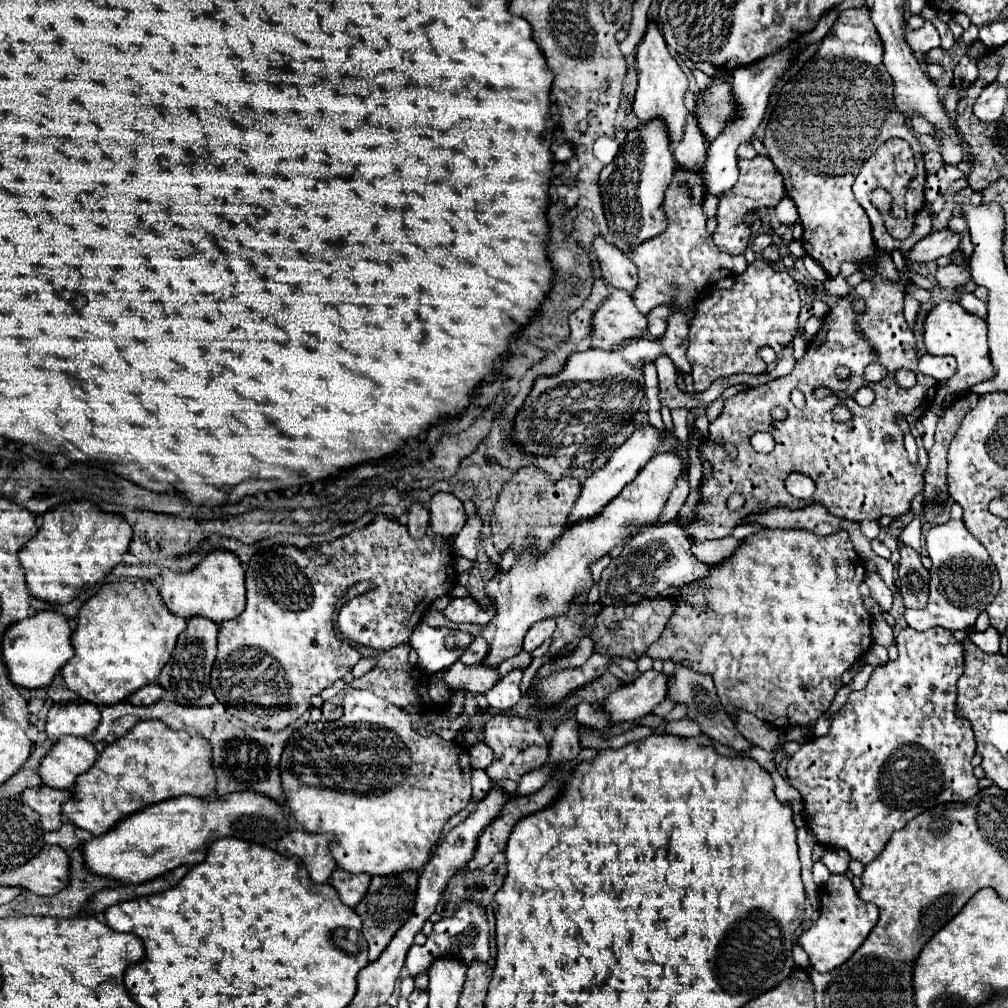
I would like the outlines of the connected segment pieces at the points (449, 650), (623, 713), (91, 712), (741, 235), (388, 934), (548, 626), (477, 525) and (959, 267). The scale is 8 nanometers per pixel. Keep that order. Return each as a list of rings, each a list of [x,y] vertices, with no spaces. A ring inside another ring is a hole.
[[[421,623],[411,639],[409,645],[419,655],[419,669],[427,675],[435,675],[437,671],[453,665],[459,659],[459,653],[471,645],[473,635],[463,631],[451,631],[451,629],[433,629],[425,623]]]
[[[645,671],[635,681],[617,687],[603,703],[601,709],[607,713],[611,725],[623,721],[635,721],[651,713],[667,695],[667,677],[657,671]]]
[[[63,703],[53,705],[47,717],[47,735],[51,741],[61,739],[63,735],[89,737],[99,725],[101,713],[99,707],[91,703]]]
[[[757,155],[755,159],[741,159],[739,167],[747,167],[747,173],[741,171],[739,181],[733,185],[733,189],[729,189],[721,197],[721,203],[717,209],[719,225],[717,225],[717,231],[713,233],[713,241],[725,253],[743,255],[751,241],[751,229],[747,229],[745,225],[745,213],[753,209],[761,209],[761,207],[775,207],[783,199],[785,189],[783,189],[781,173],[775,169],[775,165],[767,157]]]
[[[415,871],[371,879],[369,891],[361,899],[361,903],[355,907],[355,911],[363,919],[363,933],[369,943],[369,961],[375,961],[381,955],[381,951],[387,947],[387,943],[393,939],[393,935],[399,931],[399,927],[411,917],[411,911],[415,905],[415,891],[417,891],[417,873]]]
[[[543,619],[539,623],[535,623],[527,635],[525,635],[525,641],[523,641],[523,649],[525,651],[535,651],[545,639],[549,639],[555,631],[555,619]]]
[[[473,513],[473,515],[467,517],[467,525],[459,533],[459,537],[455,537],[455,541],[453,541],[455,553],[459,557],[465,557],[469,561],[475,561],[477,543],[479,543],[479,531],[481,531],[481,521],[479,521],[477,513]]]
[[[951,263],[947,267],[939,267],[935,273],[935,279],[939,281],[941,287],[945,289],[959,289],[963,287],[971,277],[969,277],[969,269],[965,263]]]

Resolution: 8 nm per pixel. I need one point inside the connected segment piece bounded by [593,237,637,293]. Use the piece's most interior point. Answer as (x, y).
(617, 269)

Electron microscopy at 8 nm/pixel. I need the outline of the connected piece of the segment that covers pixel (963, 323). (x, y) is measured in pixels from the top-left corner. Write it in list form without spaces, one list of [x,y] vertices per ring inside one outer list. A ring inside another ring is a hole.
[[[943,301],[931,309],[925,321],[925,347],[927,347],[927,353],[931,355],[951,355],[957,359],[957,373],[951,377],[951,381],[947,381],[945,387],[939,387],[937,391],[937,397],[935,397],[937,407],[945,401],[949,393],[965,391],[967,387],[979,381],[987,381],[987,377],[991,377],[993,373],[991,361],[989,361],[991,357],[987,353],[989,349],[987,347],[987,323],[981,317],[967,313],[959,303]]]

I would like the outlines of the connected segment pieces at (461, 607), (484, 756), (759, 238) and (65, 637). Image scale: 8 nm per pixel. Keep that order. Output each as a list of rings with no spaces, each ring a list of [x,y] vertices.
[[[471,597],[451,599],[451,603],[443,611],[443,615],[453,623],[479,623],[479,625],[485,625],[487,621],[491,621],[489,613],[481,611],[477,601],[471,599]]]
[[[479,741],[477,745],[473,745],[469,749],[469,757],[471,757],[471,767],[473,769],[487,769],[493,761],[493,753],[483,741]]]
[[[757,233],[755,237],[753,237],[753,241],[751,241],[751,249],[755,251],[755,253],[761,253],[765,247],[769,247],[771,245],[771,235],[769,233]]]
[[[39,611],[7,629],[3,635],[3,661],[9,669],[9,677],[17,687],[47,689],[59,669],[75,655],[71,645],[71,625],[61,613]]]

